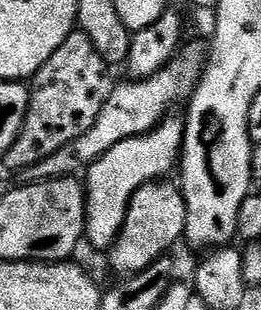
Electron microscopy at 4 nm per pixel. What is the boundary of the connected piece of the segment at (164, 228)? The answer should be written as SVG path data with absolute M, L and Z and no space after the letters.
M171 181L146 183L141 189L137 189L127 206L127 215L123 219L119 237L109 251L111 267L116 271L116 276L136 275L149 265L160 262L166 256L163 254L178 239L184 238L186 216L182 190L176 184L174 187Z

